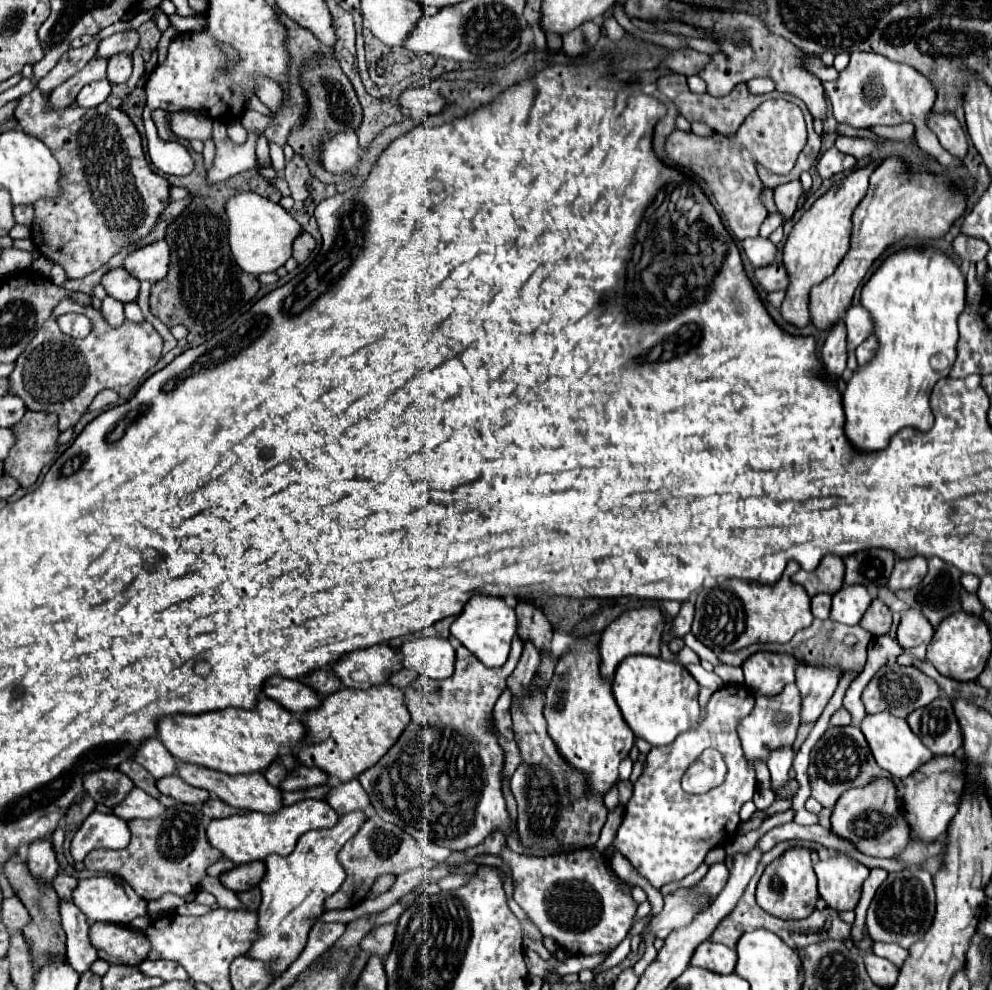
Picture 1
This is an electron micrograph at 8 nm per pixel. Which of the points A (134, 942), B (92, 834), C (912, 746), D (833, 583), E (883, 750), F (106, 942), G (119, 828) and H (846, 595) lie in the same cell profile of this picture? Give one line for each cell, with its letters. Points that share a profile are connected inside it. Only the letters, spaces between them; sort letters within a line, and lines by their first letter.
A F
B G
C E
D
H

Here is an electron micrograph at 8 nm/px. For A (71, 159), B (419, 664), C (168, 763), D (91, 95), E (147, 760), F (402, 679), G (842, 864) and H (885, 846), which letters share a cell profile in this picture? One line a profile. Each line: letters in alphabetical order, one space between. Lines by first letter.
A
B
C E
D
F
G
H

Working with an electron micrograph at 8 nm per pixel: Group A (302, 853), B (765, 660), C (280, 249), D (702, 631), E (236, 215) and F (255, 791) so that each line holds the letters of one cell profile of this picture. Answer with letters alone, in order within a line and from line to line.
A
B
C E
D
F

